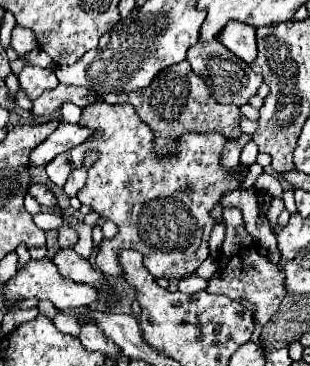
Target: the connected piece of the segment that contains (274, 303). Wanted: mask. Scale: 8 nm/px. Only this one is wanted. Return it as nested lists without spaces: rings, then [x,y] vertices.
[[[225,209],[223,211],[223,221],[225,221],[225,241],[221,247],[219,255],[219,269],[217,273],[209,279],[209,293],[221,293],[231,297],[233,301],[249,299],[255,303],[255,323],[265,325],[271,315],[277,311],[279,303],[285,297],[285,275],[281,267],[269,263],[267,257],[261,257],[257,253],[257,245],[253,237],[245,231],[245,223],[241,219],[241,211],[237,209]]]

